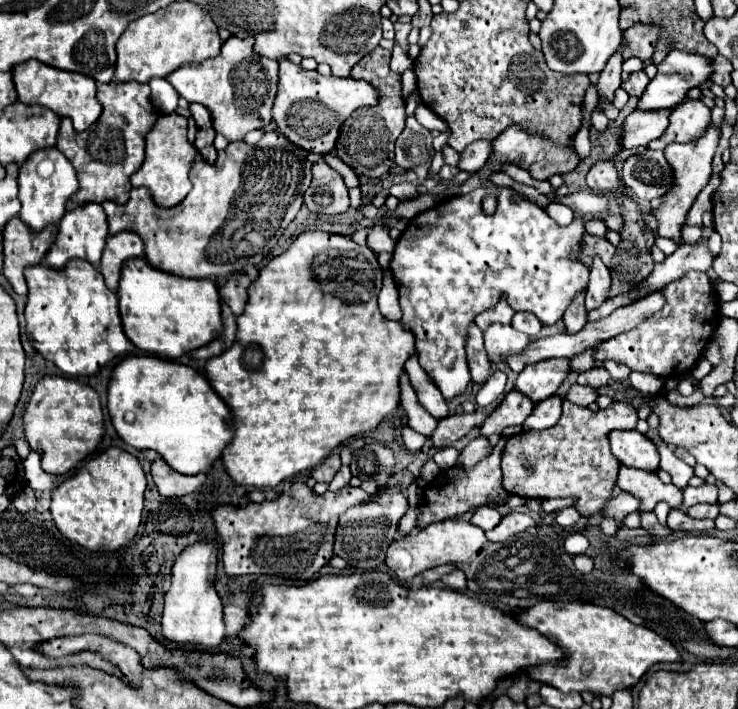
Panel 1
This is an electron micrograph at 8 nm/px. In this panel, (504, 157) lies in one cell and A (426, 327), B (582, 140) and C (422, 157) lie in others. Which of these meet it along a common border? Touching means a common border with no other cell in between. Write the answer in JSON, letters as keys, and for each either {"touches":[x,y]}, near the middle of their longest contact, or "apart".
{"A":{"touches":[482,199]},"B":{"touches":[575,152]},"C":"apart"}

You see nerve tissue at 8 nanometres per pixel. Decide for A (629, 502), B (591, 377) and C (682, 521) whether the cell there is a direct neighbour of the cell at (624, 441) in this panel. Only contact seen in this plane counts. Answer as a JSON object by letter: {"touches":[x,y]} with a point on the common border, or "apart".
{"A":"apart","B":"apart","C":"apart"}

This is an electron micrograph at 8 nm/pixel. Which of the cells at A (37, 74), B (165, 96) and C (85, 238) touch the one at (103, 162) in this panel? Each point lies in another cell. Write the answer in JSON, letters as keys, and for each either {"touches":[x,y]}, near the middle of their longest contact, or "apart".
{"A":{"touches":[92,123]},"B":{"touches":[151,100]},"C":{"touches":[90,202]}}

